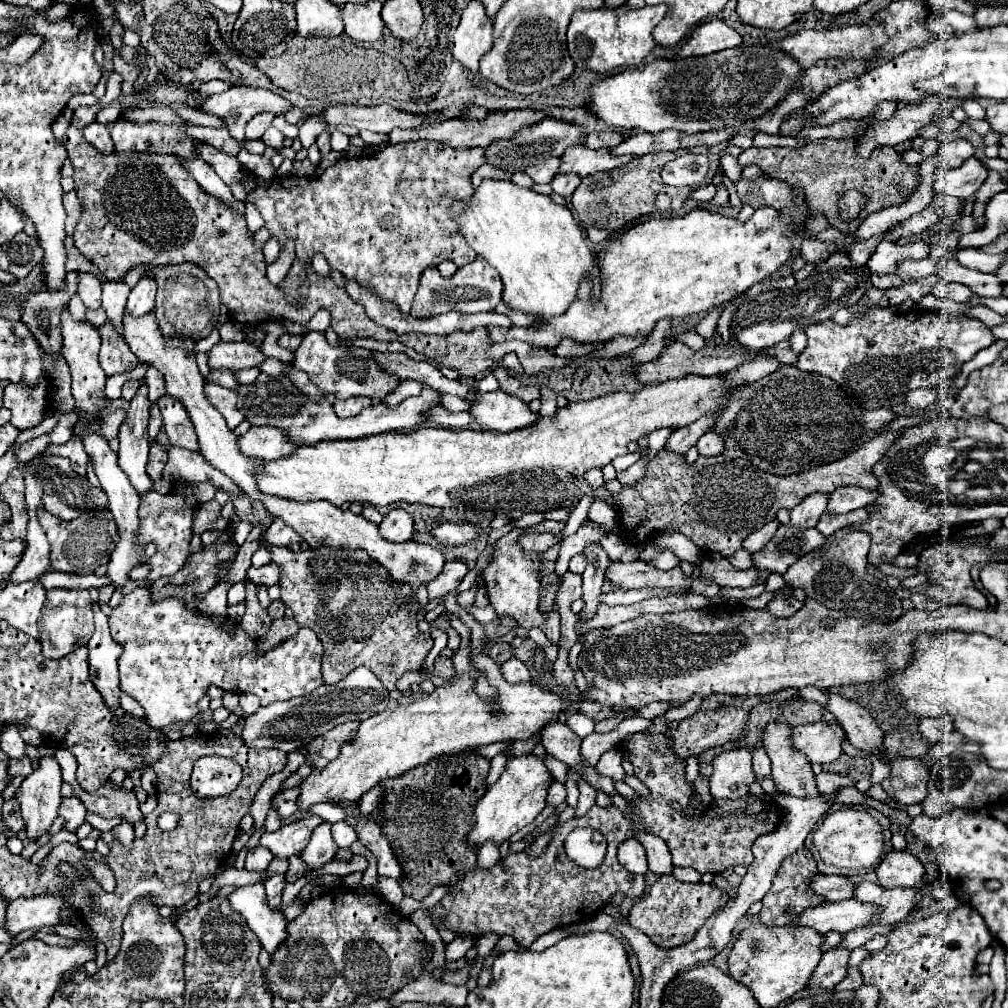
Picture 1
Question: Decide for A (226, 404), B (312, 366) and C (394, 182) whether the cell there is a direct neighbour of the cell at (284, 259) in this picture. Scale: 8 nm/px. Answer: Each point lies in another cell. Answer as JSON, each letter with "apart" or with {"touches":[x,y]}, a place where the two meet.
{"A":"apart","B":"apart","C":{"touches":[295,256]}}

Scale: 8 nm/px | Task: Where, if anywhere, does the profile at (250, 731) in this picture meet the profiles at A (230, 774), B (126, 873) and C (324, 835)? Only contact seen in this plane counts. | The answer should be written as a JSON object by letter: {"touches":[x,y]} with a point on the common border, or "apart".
{"A":"apart","B":{"touches":[260,748]},"C":"apart"}

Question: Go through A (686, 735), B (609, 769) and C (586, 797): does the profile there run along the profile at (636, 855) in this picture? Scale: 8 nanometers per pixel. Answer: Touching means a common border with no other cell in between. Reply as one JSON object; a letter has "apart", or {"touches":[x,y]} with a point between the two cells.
{"A":"apart","B":"apart","C":"apart"}

